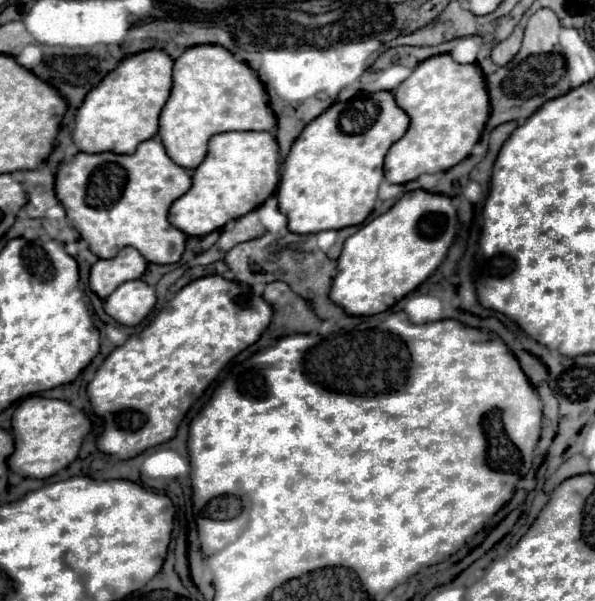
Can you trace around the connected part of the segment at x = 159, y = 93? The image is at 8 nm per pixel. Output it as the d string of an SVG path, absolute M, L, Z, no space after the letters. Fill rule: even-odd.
M148 49L134 53L118 63L82 101L76 111L76 127L72 141L84 153L134 153L138 143L152 139L158 133L158 115L168 101L172 87L172 65L168 53Z

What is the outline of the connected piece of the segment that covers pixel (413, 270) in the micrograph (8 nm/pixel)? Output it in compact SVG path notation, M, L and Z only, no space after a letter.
M422 189L404 193L390 211L366 223L352 237L346 239L338 259L338 273L330 287L332 303L340 305L348 315L376 315L390 309L394 303L398 303L402 297L414 291L422 281L426 281L436 271L436 267L446 257L456 237L456 231L458 231L458 219L452 199Z

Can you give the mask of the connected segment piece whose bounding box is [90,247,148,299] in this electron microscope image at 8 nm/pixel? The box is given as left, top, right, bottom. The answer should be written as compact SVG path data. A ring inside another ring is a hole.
M124 247L114 259L98 259L90 271L90 289L106 299L118 285L130 279L140 279L146 271L144 257L134 247Z

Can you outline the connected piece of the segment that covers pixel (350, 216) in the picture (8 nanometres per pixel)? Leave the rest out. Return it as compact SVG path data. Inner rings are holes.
M378 91L374 95L358 93L344 103L334 103L320 117L304 127L300 137L294 141L286 161L280 185L276 191L278 209L288 219L288 229L300 235L320 233L326 229L344 229L350 225L360 225L374 209L378 187L384 181L384 155L392 143L396 143L408 129L408 115L396 105L390 91Z

